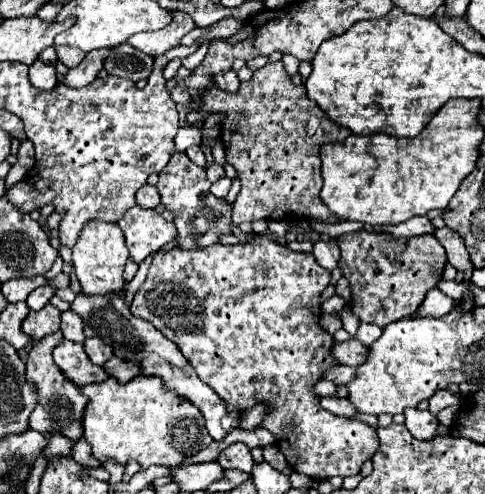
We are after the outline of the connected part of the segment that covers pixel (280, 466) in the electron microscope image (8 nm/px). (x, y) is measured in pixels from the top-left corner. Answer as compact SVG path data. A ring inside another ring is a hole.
M276 445L264 447L264 459L266 459L270 465L274 465L278 471L282 471L284 475L290 475L290 473L292 473L292 467L288 465L288 461L284 459L282 451L278 451Z

